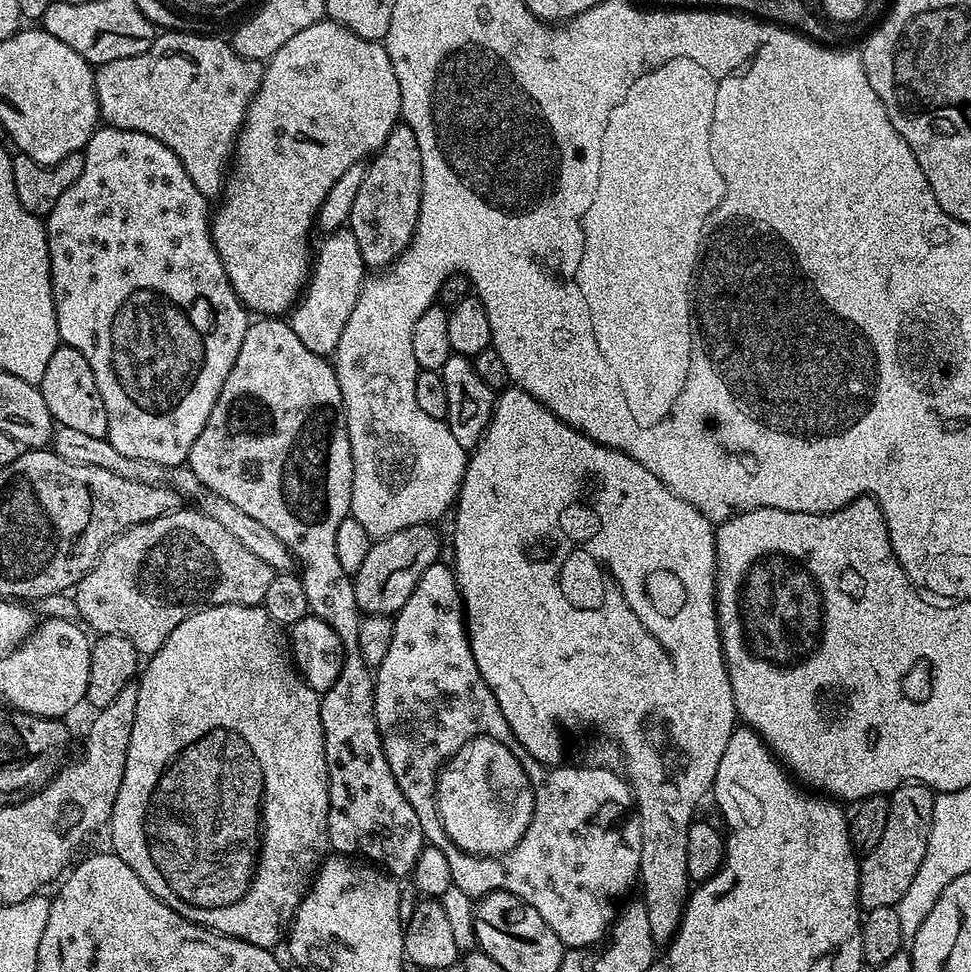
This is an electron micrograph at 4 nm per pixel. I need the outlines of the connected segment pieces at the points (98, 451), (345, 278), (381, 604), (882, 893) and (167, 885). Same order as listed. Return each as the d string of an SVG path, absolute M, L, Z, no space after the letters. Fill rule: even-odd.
M69 428L55 429L51 447L62 459L71 464L102 466L102 470L110 470L110 474L122 474L122 478L134 478L147 484L166 484L185 501L193 500L196 503L193 505L210 518L214 518L214 522L222 522L222 526L230 534L234 534L234 538L238 538L238 542L242 542L246 550L251 550L256 557L262 558L262 562L266 562L266 566L270 566L273 573L287 572L293 567L292 551L284 545L282 538L278 538L268 527L262 526L262 522L250 518L250 514L238 510L238 506L234 506L234 502L228 501L227 498L222 498L222 494L214 494L214 490L207 488L198 478L198 474L194 474L187 466L163 468L160 464L146 462L142 458L126 458L126 454L118 454L118 450L114 450L114 446L107 438L89 438L87 434Z
M347 228L329 233L324 240L320 248L317 247L308 283L291 311L290 323L308 350L327 357L335 351L350 310L354 310L354 302L358 302L360 285L366 279L366 265L362 250L358 250L358 238Z
M431 523L406 526L405 529L400 529L370 544L369 553L363 559L362 566L358 568L352 582L354 598L364 616L395 617L396 613L402 610L402 606L406 606L410 594L414 594L414 586L418 586L418 578L422 578L428 567L441 559L440 536L434 529L436 528Z
M903 784L895 788L888 796L890 815L886 822L886 831L878 841L878 846L870 850L860 860L860 881L858 894L860 907L895 908L896 903L906 894L922 858L926 858L926 842L930 838L932 811L934 810L934 792L924 784Z
M213 604L201 608L199 612L190 614L185 620L178 622L178 626L174 626L170 638L166 638L164 645L157 652L151 653L147 660L148 665L145 668L143 665L136 684L138 706L134 710L134 730L130 730L130 746L126 750L126 774L122 774L122 786L118 786L118 798L114 802L114 810L110 821L110 829L112 828L111 851L115 852L118 858L122 858L122 862L126 862L126 866L130 866L130 870L134 870L134 874L138 874L138 878L142 878L142 882L146 882L150 891L166 906L170 906L170 910L182 914L182 918L200 924L204 928L210 928L214 932L221 932L224 936L233 936L242 942L250 942L254 946L262 946L269 950L275 949L277 947L275 944L279 940L281 943L282 937L287 933L302 898L307 894L308 888L312 884L313 876L320 869L320 863L324 861L330 848L328 842L328 767L326 766L324 731L322 730L322 714L320 713L321 693L311 689L297 671L297 667L293 663L292 651L289 648L289 637L286 635L285 629L274 623L265 614L263 607L255 604Z

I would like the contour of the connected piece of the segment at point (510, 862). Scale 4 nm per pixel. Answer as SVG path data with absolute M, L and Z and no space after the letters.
M527 754L521 755L519 759L532 784L535 800L532 821L518 844L509 852L498 856L476 856L462 852L447 836L444 828L432 828L432 836L436 836L436 843L433 846L446 856L454 887L465 892L468 897L479 898L491 892L509 892L522 898L530 906L534 906L538 914L542 914L546 926L550 926L550 930L558 934L565 949L588 948L596 943L599 945L616 923L618 915L616 899L634 888L640 875L640 852L624 848L624 844L642 846L640 817L632 814L632 832L624 832L624 836L620 836L620 832L600 832L596 824L576 824L576 820L568 820L568 808L572 808L572 804L548 804L548 784L544 784L545 765Z

